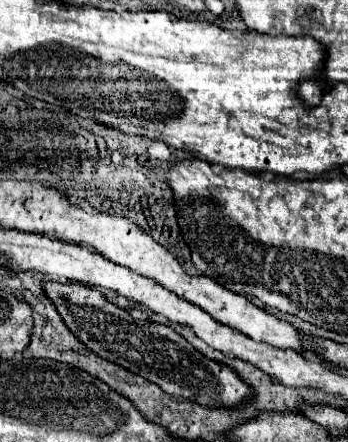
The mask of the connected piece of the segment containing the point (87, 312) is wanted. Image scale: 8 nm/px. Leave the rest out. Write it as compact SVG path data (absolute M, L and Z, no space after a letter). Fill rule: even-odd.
M45 281L43 283L47 297L55 303L59 315L63 317L65 325L79 337L91 351L99 353L99 357L109 359L133 373L143 375L163 375L159 377L159 387L175 397L195 401L209 407L237 407L251 395L247 383L243 383L237 373L229 367L207 359L199 351L193 349L179 333L169 327L159 325L145 325L143 327L131 319L131 313L115 307L109 303L101 291L89 289L81 283L59 283L59 281Z

